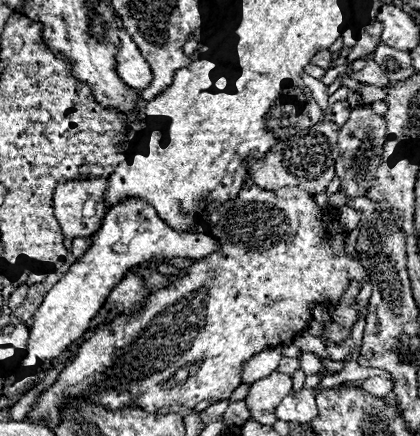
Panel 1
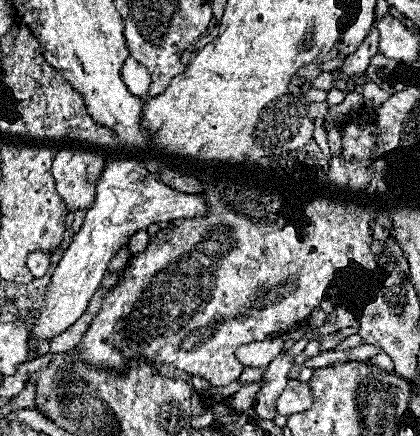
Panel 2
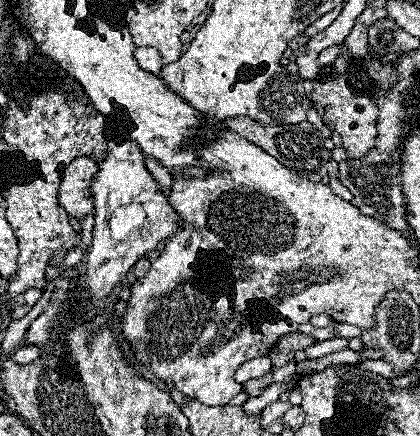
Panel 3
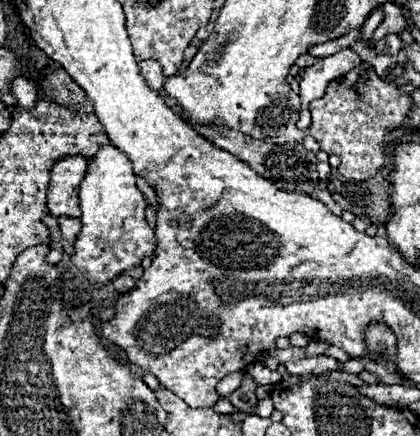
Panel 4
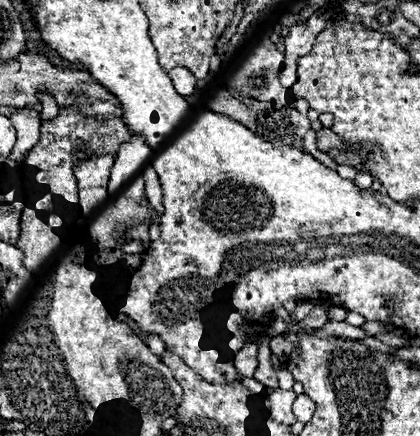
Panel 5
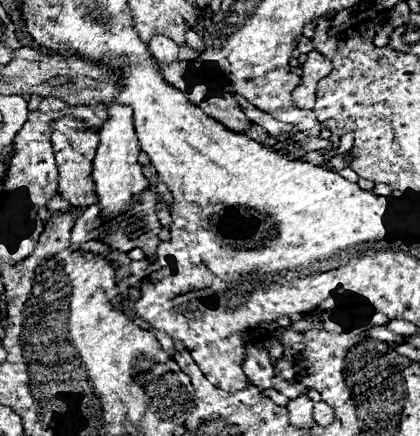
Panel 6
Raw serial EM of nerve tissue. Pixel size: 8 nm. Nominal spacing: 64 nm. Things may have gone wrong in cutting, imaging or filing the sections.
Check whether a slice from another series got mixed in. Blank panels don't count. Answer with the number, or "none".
none

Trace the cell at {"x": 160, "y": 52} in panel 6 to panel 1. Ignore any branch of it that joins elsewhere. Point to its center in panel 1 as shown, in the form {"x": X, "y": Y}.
{"x": 134, "y": 71}

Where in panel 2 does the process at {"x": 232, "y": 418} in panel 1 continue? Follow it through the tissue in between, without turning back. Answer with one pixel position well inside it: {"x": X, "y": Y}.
{"x": 244, "y": 399}

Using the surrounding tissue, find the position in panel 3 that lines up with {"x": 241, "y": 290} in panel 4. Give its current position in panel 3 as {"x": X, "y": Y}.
{"x": 254, "y": 272}

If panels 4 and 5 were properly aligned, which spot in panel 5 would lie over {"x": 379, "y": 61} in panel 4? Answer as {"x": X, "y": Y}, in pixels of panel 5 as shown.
{"x": 360, "y": 13}

